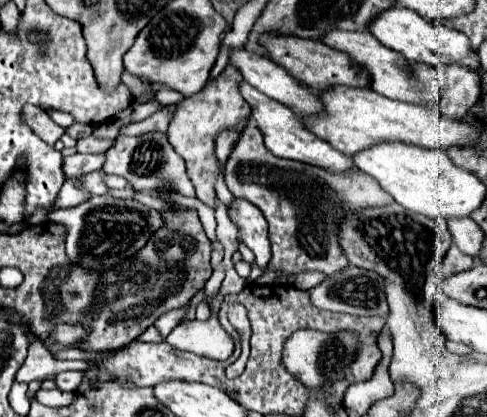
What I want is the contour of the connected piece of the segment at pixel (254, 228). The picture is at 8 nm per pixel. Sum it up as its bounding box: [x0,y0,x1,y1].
[228,200,270,268]

